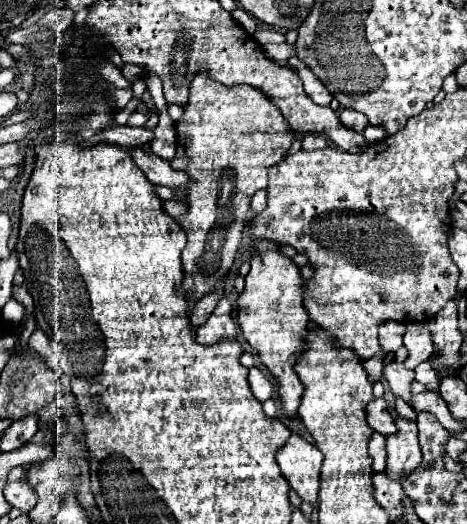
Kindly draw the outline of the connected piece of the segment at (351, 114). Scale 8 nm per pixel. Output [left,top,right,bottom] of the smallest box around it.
[340,108,368,132]

